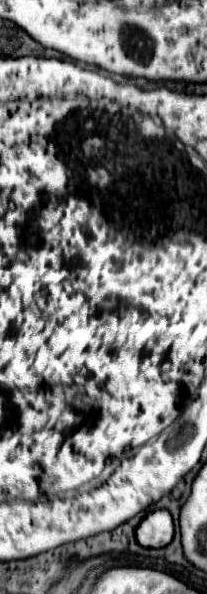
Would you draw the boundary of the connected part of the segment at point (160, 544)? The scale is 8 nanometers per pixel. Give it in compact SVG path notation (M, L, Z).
M168 510L150 512L136 528L136 540L146 548L164 548L174 538L174 522Z

